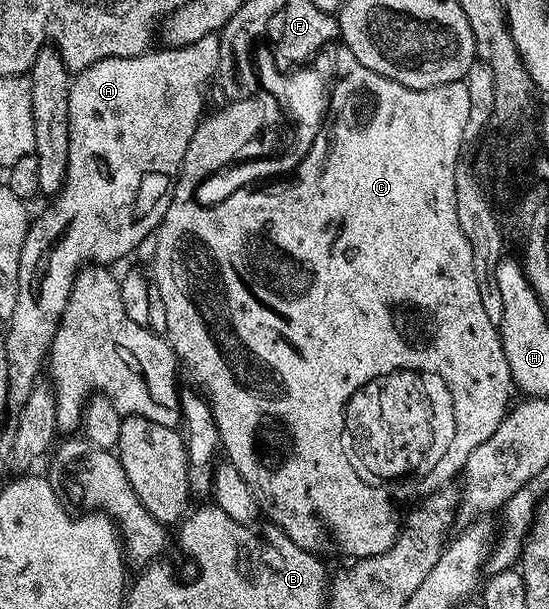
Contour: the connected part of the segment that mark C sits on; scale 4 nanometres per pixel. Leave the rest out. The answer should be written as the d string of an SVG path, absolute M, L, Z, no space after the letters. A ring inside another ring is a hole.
M342 46L342 47L339 47L339 52L338 52L338 53L336 53L336 54L335 54L335 56L334 56L334 60L335 60L335 62L336 62L336 63L338 63L338 72L339 72L339 74L340 74L340 75L342 75L342 81L340 81L340 82L339 82L339 84L338 84L338 85L336 85L336 86L335 86L335 85L333 85L333 88L332 88L332 91L331 91L331 93L330 93L330 103L329 103L329 105L328 105L328 111L327 111L327 114L326 114L326 119L325 119L325 120L323 120L323 121L322 121L322 128L321 128L321 129L320 129L320 130L319 130L319 131L318 131L318 133L317 133L317 134L316 134L316 138L315 138L315 139L314 139L314 141L313 141L313 142L312 142L312 146L311 146L311 147L310 147L310 149L309 149L309 150L308 150L308 154L307 154L307 155L306 155L306 157L305 157L305 158L303 158L303 159L302 159L302 160L301 160L301 162L300 162L300 163L298 163L298 167L297 167L297 168L295 168L295 169L294 169L294 171L293 171L293 172L291 172L291 173L289 173L289 175L287 175L287 176L286 176L286 177L285 177L285 178L274 178L274 179L271 179L271 180L270 180L270 181L269 181L269 182L262 182L262 183L259 183L259 186L258 186L258 189L256 189L256 190L255 190L255 191L254 191L254 192L242 192L242 191L241 191L241 190L236 190L236 194L234 194L234 200L230 200L230 199L228 199L228 198L224 198L224 202L220 202L220 203L219 203L219 204L199 204L199 203L198 203L198 201L197 201L197 200L195 200L195 198L194 198L194 189L195 189L195 188L197 188L197 187L198 187L198 183L199 183L199 182L200 182L200 181L201 181L201 180L203 180L203 179L204 179L204 178L208 178L208 177L209 177L209 176L210 176L210 175L212 175L212 174L213 174L213 172L219 172L219 171L220 171L220 170L221 170L221 169L222 169L222 168L229 168L229 167L230 167L230 165L231 165L231 164L236 164L236 163L239 163L239 162L245 162L245 161L247 161L247 160L256 160L256 159L259 159L259 158L266 158L266 157L269 157L269 156L270 156L270 155L271 155L271 152L270 152L270 147L272 147L272 146L273 146L273 144L274 144L274 143L276 143L276 142L277 142L277 140L278 140L278 127L280 127L280 126L281 126L281 124L282 124L282 120L283 120L283 124L284 124L284 113L283 113L283 111L282 111L282 107L281 107L281 106L280 106L280 105L278 105L278 103L277 103L277 102L276 102L276 98L272 98L272 94L268 94L268 93L267 93L267 92L264 92L264 91L261 91L261 90L258 90L258 91L255 91L255 92L256 92L256 94L254 94L254 93L253 93L253 94L246 94L246 95L243 95L243 96L242 96L242 97L243 97L243 99L244 99L244 101L246 101L246 104L250 104L250 120L234 120L234 116L230 116L230 105L229 105L229 103L228 103L228 102L226 102L226 103L223 103L223 104L222 104L222 105L221 105L221 107L219 107L219 108L218 108L218 112L214 112L214 113L212 113L212 114L211 114L211 116L210 116L210 113L209 113L209 115L207 115L207 116L206 116L206 117L205 117L205 118L204 118L204 119L203 119L203 120L202 120L202 121L201 121L201 122L199 122L199 124L198 124L198 125L197 125L197 126L196 126L196 134L192 134L192 142L188 142L188 154L184 154L184 162L183 162L183 163L182 163L182 169L181 169L181 170L179 170L179 172L178 172L178 178L177 178L177 180L175 180L175 182L174 182L174 191L173 191L173 193L172 193L172 195L171 195L171 197L170 197L170 205L169 205L169 206L168 206L168 210L167 210L167 211L166 211L166 213L165 213L165 214L164 214L164 218L163 218L163 219L162 219L162 223L161 223L161 224L159 224L159 225L158 225L158 227L157 227L157 229L156 229L156 235L155 235L155 236L154 236L154 237L153 237L153 240L152 240L152 245L153 245L153 244L154 244L154 276L153 276L153 272L152 272L152 284L153 284L153 287L154 287L154 288L155 288L155 289L156 289L156 296L157 296L157 299L159 299L159 300L162 300L162 301L163 301L163 302L164 302L164 306L165 306L165 307L166 307L166 331L165 331L165 333L164 333L164 335L165 335L165 337L166 337L166 339L167 339L167 340L169 340L169 341L170 341L170 347L171 347L171 348L173 348L173 350L174 350L174 355L175 355L175 356L177 356L177 357L178 357L178 359L179 359L179 361L181 361L181 363L182 363L182 364L183 364L183 365L185 365L185 367L186 367L186 364L187 364L187 366L188 366L188 367L190 367L190 368L191 368L191 370L192 370L192 371L194 371L194 376L195 376L195 378L196 378L196 379L198 379L198 380L199 380L199 382L200 382L200 383L202 383L202 384L203 384L203 386L204 386L204 387L206 387L206 390L205 390L205 389L204 389L204 392L205 392L205 395L206 395L206 396L207 396L207 397L208 397L208 401L209 401L209 405L210 405L210 409L211 409L211 411L212 411L212 412L213 412L213 413L214 413L214 418L215 418L215 422L216 422L216 426L217 426L217 427L218 427L218 433L219 433L219 434L220 434L220 438L221 438L221 439L222 439L222 442L221 442L221 445L220 445L220 448L221 448L221 451L222 451L222 452L223 452L223 453L224 453L224 456L225 456L225 452L226 452L226 456L225 456L225 459L226 459L226 460L227 460L227 461L229 461L229 463L231 463L231 464L234 464L234 465L235 465L235 466L236 466L236 470L240 470L240 474L241 474L241 475L242 475L242 477L243 477L243 478L244 478L244 482L248 482L248 486L249 486L249 487L250 487L250 489L252 489L252 491L253 491L253 492L254 492L254 493L256 493L256 494L257 494L257 495L258 495L258 496L259 496L259 497L261 497L261 499L262 499L262 500L263 500L263 501L265 501L265 504L264 504L264 512L265 512L265 515L266 515L266 512L267 512L267 514L268 514L268 515L270 515L270 520L271 520L271 522L272 522L272 523L274 523L274 524L275 524L275 526L276 526L276 527L278 527L278 528L282 528L282 532L283 532L283 533L282 533L282 534L281 534L281 535L282 535L282 536L283 536L283 537L285 537L285 539L287 539L287 540L290 540L290 541L292 541L292 542L293 542L293 543L294 543L294 544L295 544L295 545L296 545L296 546L297 546L297 547L298 547L298 548L303 548L303 549L304 549L304 550L308 550L308 551L309 551L309 552L313 552L313 553L315 553L315 554L318 554L318 553L321 553L321 551L320 551L320 550L321 550L321 548L322 548L322 547L324 547L324 546L325 546L325 544L326 544L326 532L330 532L330 540L331 540L331 542L332 542L332 543L334 543L334 544L335 544L335 546L336 546L336 547L338 547L338 548L339 548L339 550L340 550L340 551L342 551L342 552L343 552L343 554L344 554L344 555L346 555L346 556L350 556L350 557L349 557L349 558L361 558L361 557L363 557L363 556L375 556L375 555L376 555L376 554L384 554L384 552L385 552L385 551L386 551L386 550L388 550L388 549L389 549L389 548L391 548L391 546L393 546L393 545L394 545L394 543L395 543L395 542L396 542L396 540L397 540L397 538L398 538L398 535L399 535L399 531L400 531L400 514L399 514L399 518L398 518L398 509L400 509L400 505L401 505L401 504L402 504L402 503L403 503L403 501L402 501L402 500L401 500L401 498L384 498L384 500L388 500L388 504L384 504L384 502L380 502L380 504L378 504L378 506L370 506L370 504L366 504L366 500L360 500L360 494L358 494L358 496L357 496L357 498L356 498L356 502L355 502L355 503L354 503L354 504L353 504L353 506L348 506L348 504L346 504L346 454L348 454L348 458L350 458L350 460L352 460L352 458L358 458L358 450L362 450L362 447L361 447L361 446L356 446L356 442L360 442L360 440L362 440L362 438L364 438L364 440L366 440L366 442L368 442L368 444L366 444L366 442L364 442L364 446L366 446L366 448L364 448L364 450L368 450L368 454L366 454L366 458L370 458L370 452L374 452L374 458L376 458L376 452L383 452L383 454L384 454L384 455L385 455L385 456L387 456L387 455L388 455L388 454L390 454L390 450L388 450L388 448L390 448L390 434L392 434L392 428L388 428L388 422L389 422L389 424L494 424L494 425L496 425L496 426L500 426L500 422L501 422L501 421L502 421L502 419L503 419L503 418L505 418L505 416L506 416L506 413L507 413L507 411L508 411L508 409L509 409L509 408L510 408L510 407L511 407L511 404L512 404L512 399L511 399L511 400L510 400L510 392L511 392L511 393L512 393L512 381L511 381L511 378L510 378L510 371L509 371L509 370L508 370L508 358L504 358L504 346L503 346L503 345L502 345L502 340L501 340L501 338L500 338L500 337L499 337L499 336L498 336L498 326L497 326L497 325L496 325L496 324L494 324L494 323L493 323L493 322L492 322L492 318L488 318L488 314L487 314L487 313L486 313L486 312L485 312L485 310L484 310L484 306L483 306L483 304L481 304L481 303L480 303L480 290L479 290L479 289L478 289L478 283L477 283L477 282L476 282L476 274L475 274L475 273L474 273L474 267L473 267L473 266L472 266L472 258L471 258L471 257L470 257L470 247L469 247L469 246L468 246L468 238L464 238L464 230L460 230L460 217L458 217L458 215L456 215L456 174L457 174L457 173L458 173L458 169L459 169L459 167L460 167L460 161L458 161L458 159L460 159L460 158L461 158L461 156L462 156L462 147L464 147L464 126L465 126L465 125L466 125L466 123L467 123L467 122L468 122L468 110L469 110L469 109L470 109L470 103L469 103L469 102L468 102L468 86L467 86L467 85L466 85L466 82L465 82L465 79L460 79L460 80L457 80L457 81L456 81L456 82L448 82L448 83L447 83L447 84L441 84L441 85L440 85L440 86L432 86L432 87L431 87L431 88L409 88L409 87L408 87L408 86L404 86L404 85L403 85L403 84L401 84L401 83L400 83L400 82L396 82L396 81L395 81L395 80L393 80L393 79L392 79L392 78L388 78L388 77L387 77L387 76L385 76L385 75L384 75L384 74L376 74L376 70L368 70L368 66L364 66L364 62L356 62L356 54L352 54L352 50L348 50L348 49L347 49L347 48L345 48L345 46ZM346 421L348 421L348 422L362 422L362 428L358 428L358 432L345 432L345 430L344 430L344 428L345 428L345 422L346 422Z

